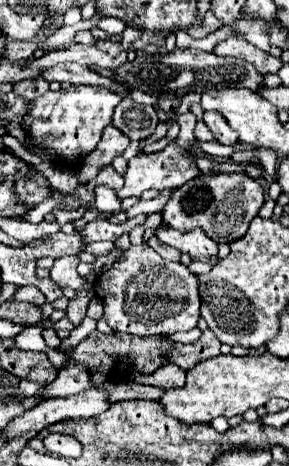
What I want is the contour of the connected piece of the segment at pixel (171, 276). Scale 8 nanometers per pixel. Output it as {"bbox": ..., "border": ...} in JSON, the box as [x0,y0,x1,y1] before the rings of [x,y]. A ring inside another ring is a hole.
{"bbox":[95,244,199,338],"border":[[[147,244],[125,250],[125,258],[97,278],[95,292],[105,306],[105,320],[115,332],[141,338],[169,336],[195,328],[199,320],[197,276],[181,262],[163,260]]]}

